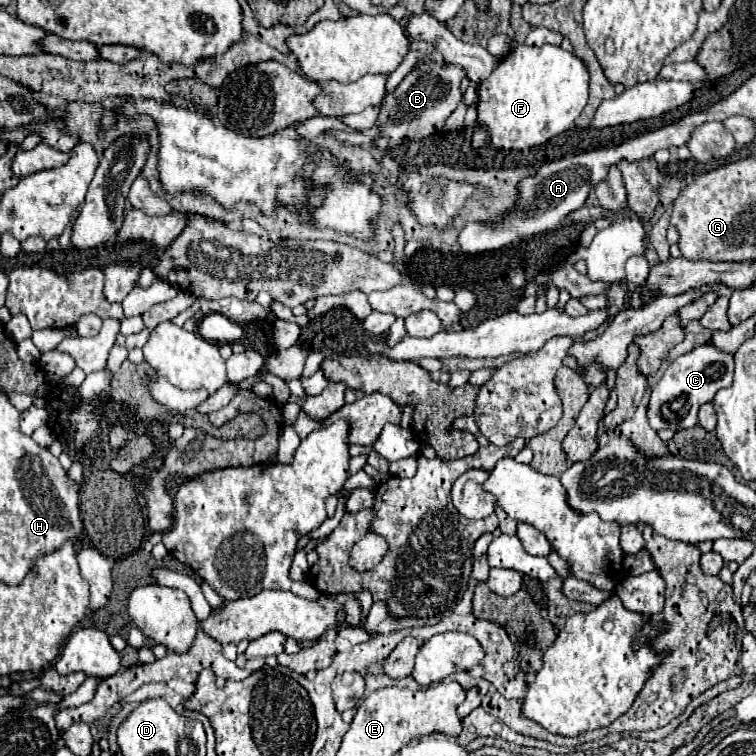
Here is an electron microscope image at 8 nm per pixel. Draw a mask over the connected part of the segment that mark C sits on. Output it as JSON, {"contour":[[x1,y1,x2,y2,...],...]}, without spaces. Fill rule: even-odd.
{"contour":[[710,342,694,348,688,354,678,356,668,366,662,380,652,388,650,406,648,406,650,426,654,430,670,428,674,432,696,426,698,424,698,408,706,402,712,402,720,388,728,388,732,384,732,374,734,374,734,356,718,350]]}

